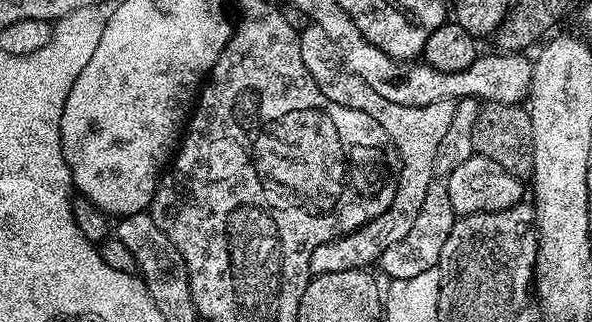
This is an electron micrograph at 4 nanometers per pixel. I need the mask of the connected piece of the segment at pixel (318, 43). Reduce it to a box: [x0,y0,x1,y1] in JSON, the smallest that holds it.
[299,26,457,275]

